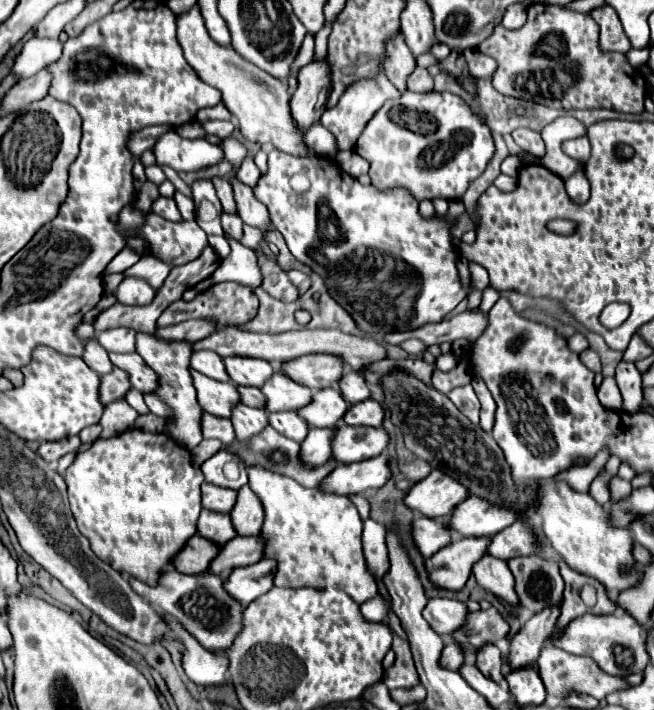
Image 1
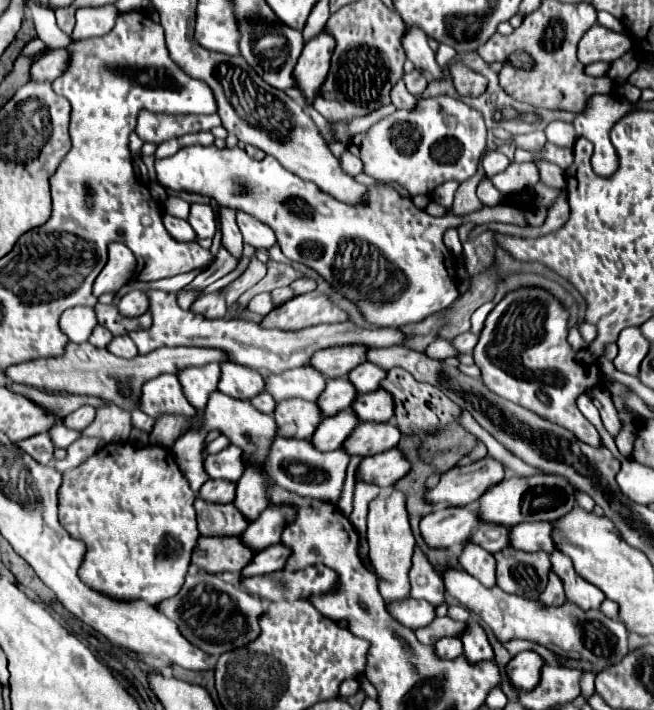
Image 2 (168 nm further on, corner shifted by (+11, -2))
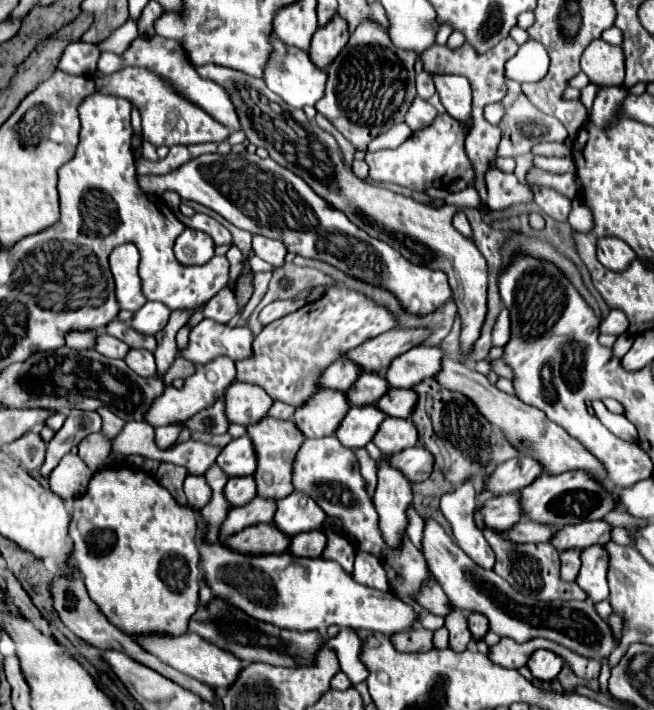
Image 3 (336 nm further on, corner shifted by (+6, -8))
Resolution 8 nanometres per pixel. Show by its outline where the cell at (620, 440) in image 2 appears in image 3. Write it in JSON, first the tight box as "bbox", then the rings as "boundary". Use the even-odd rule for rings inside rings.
{"bbox":[592,400,638,442],"boundary":[[[600,400],[592,402],[592,408],[594,408],[594,414],[596,418],[618,438],[622,440],[628,440],[628,442],[636,442],[638,434],[636,434],[636,428],[626,420],[626,416],[620,416],[620,414],[612,414]]]}

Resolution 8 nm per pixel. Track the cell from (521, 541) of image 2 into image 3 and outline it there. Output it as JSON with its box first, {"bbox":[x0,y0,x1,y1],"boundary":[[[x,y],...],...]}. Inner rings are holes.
{"bbox":[554,520,612,550],"boundary":[[[606,520],[564,526],[562,530],[558,530],[558,536],[554,536],[554,548],[566,550],[566,548],[588,548],[592,544],[606,544],[610,542],[610,530],[612,526]]]}

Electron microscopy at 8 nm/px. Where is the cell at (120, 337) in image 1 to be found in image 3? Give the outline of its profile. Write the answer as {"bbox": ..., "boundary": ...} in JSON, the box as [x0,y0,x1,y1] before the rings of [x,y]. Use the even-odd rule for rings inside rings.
{"bbox":[126,350,156,378],"boundary":[[[130,350],[126,356],[126,364],[142,378],[154,376],[154,372],[156,372],[154,354],[148,350]]]}

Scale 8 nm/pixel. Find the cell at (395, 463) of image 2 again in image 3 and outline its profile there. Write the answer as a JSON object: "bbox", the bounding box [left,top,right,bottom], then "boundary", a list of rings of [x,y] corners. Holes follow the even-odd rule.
{"bbox":[390,446,434,482],"boundary":[[[424,446],[406,448],[394,454],[390,460],[410,482],[424,482],[434,468],[434,456]]]}

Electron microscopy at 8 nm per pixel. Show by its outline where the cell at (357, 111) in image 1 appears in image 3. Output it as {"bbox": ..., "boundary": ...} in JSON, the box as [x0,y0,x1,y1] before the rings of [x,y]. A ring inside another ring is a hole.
{"bbox":[368,122,412,152],"boundary":[[[406,122],[402,124],[396,124],[390,132],[384,132],[382,136],[376,136],[370,144],[368,144],[368,150],[370,152],[376,152],[376,150],[384,150],[384,148],[398,148],[404,140],[408,140],[412,134],[410,126]]]}

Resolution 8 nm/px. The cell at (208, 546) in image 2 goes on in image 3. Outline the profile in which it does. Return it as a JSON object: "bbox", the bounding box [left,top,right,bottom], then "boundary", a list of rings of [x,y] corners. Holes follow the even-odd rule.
{"bbox":[226,524,292,554],"boundary":[[[254,524],[230,536],[226,544],[238,552],[264,554],[264,552],[286,552],[290,540],[292,538],[278,530],[274,524]]]}

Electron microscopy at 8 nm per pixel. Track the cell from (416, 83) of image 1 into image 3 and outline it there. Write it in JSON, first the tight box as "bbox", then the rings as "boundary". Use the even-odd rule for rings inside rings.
{"bbox":[416,72,436,100],"boundary":[[[420,72],[420,74],[416,76],[416,90],[418,90],[418,96],[420,96],[422,100],[428,100],[428,98],[436,92],[434,80],[432,80],[432,76],[430,76],[428,72]]]}

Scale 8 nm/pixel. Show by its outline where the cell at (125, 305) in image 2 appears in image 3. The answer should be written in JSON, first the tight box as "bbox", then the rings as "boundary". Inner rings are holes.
{"bbox":[132,302,170,334],"boundary":[[[146,302],[142,310],[134,314],[132,328],[142,334],[158,334],[170,320],[170,308],[162,302]]]}

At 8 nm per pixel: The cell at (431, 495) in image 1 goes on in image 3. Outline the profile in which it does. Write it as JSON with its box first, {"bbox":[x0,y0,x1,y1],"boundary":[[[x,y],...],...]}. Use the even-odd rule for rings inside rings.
{"bbox":[484,456,544,494],"boundary":[[[530,456],[512,458],[496,468],[496,472],[486,480],[484,490],[492,494],[502,492],[520,492],[528,484],[532,484],[544,472],[542,464]]]}

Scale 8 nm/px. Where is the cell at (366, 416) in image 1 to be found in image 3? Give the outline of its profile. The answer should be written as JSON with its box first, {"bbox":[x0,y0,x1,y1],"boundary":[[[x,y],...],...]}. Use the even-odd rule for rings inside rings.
{"bbox":[378,388,418,418],"boundary":[[[390,388],[382,400],[378,400],[378,408],[394,418],[408,418],[414,410],[414,404],[418,402],[418,394],[414,390],[404,388]]]}

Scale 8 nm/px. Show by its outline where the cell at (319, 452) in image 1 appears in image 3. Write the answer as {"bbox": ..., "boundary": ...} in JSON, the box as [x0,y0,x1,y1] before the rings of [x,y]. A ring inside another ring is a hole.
{"bbox":[336,404,386,448],"boundary":[[[376,404],[352,406],[346,420],[342,420],[340,428],[336,430],[336,436],[346,448],[362,448],[374,438],[384,418],[386,414]]]}

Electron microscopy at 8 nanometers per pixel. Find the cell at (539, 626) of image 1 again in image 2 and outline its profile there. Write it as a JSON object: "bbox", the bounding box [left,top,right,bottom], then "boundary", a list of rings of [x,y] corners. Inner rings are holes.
{"bbox":[539,572,565,606],"boundary":[[[551,572],[549,574],[549,584],[543,590],[543,594],[539,596],[539,602],[543,606],[561,606],[565,602],[565,594],[563,594],[563,584],[561,580]]]}

